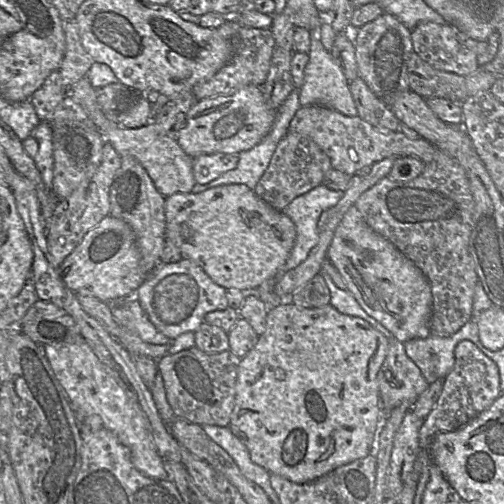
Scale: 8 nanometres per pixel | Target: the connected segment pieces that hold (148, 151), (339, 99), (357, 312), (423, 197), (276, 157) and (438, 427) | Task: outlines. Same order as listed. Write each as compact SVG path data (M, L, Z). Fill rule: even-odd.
M86 76L71 86L67 95L84 109L97 130L121 157L133 157L143 166L161 195L169 197L192 191L196 183L193 176L193 158L182 150L176 139L165 135L152 121L140 128L130 129L119 125L115 119L108 118L98 105L96 89Z
M308 30L311 38L311 48L308 52L309 61L304 69L304 82L299 90L301 106L319 105L329 107L345 116L358 116L358 110L349 89L349 82L340 67L334 62L330 53L321 43L321 31Z
M322 269L320 271L320 274L323 276L330 291L330 304L334 308L336 308L343 314L357 316L366 320L375 329L384 334L388 340L395 338L394 335L385 328L385 326L383 326L379 321L367 314L367 312L361 307L355 297L348 290L343 290L337 287L331 277Z
M437 149L424 171L411 181L382 178L354 204L379 235L391 241L421 269L432 290L430 334L448 337L473 317L474 289L479 279L469 251L474 199L464 168Z
M287 133L278 143L253 191L271 207L282 211L293 199L321 185L325 174L331 169L330 158L311 138L299 133Z
M468 340L458 343L454 350L455 363L443 382L443 388L433 409L423 420L419 431L420 448L429 450L433 437L439 432L455 431L488 409L501 395L497 364Z

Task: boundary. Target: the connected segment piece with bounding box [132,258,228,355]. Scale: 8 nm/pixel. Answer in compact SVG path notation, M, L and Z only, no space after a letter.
M189 258L159 265L147 276L132 298L139 302L155 328L172 340L166 355L194 347L194 332L204 322L204 316L228 308L226 289L216 284Z

